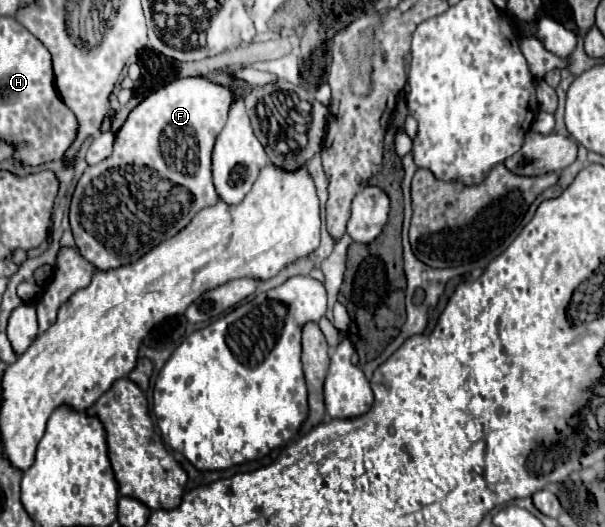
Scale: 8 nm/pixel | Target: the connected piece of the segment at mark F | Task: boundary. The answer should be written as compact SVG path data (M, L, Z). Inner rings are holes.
M181 78L165 84L161 90L143 98L115 134L113 154L95 166L87 166L77 182L71 198L69 222L81 256L97 270L113 270L127 266L145 256L151 248L183 230L191 218L205 206L219 202L219 194L211 180L211 150L215 136L227 120L233 94L225 86L217 86L207 78Z

